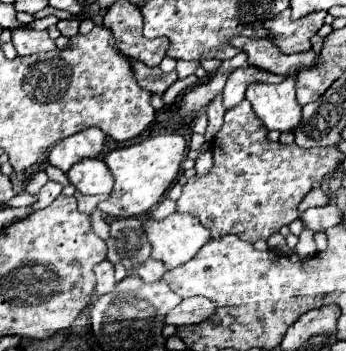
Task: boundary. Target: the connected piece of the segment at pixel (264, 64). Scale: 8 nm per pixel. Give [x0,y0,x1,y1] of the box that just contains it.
[232,37,318,75]

